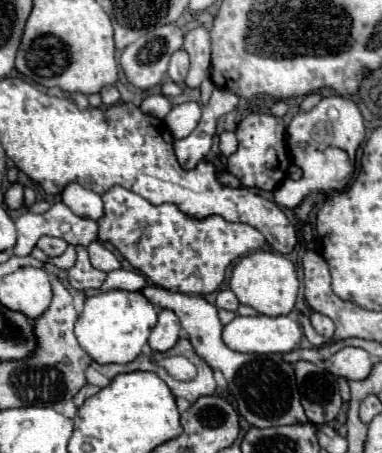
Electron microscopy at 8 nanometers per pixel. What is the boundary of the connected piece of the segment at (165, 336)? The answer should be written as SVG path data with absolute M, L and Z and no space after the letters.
M160 309L158 311L158 323L150 333L148 345L152 347L152 351L158 353L166 353L170 347L176 345L178 341L178 333L180 333L180 321L174 315L174 311L170 309Z

